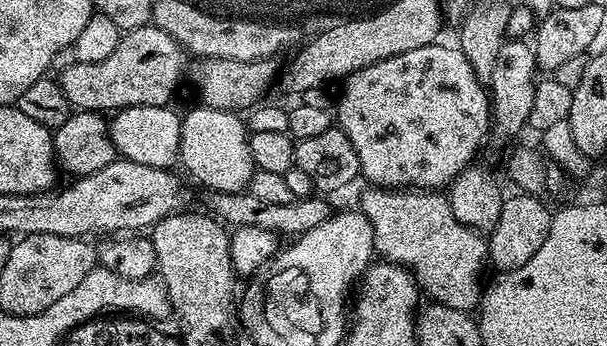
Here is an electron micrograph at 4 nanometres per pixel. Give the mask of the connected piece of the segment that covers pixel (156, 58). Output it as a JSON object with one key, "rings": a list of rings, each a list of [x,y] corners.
{"rings":[[[147,25],[125,32],[116,50],[105,61],[84,61],[68,65],[57,76],[74,111],[117,113],[136,105],[167,106],[178,82],[187,70],[187,52],[164,29]]]}

